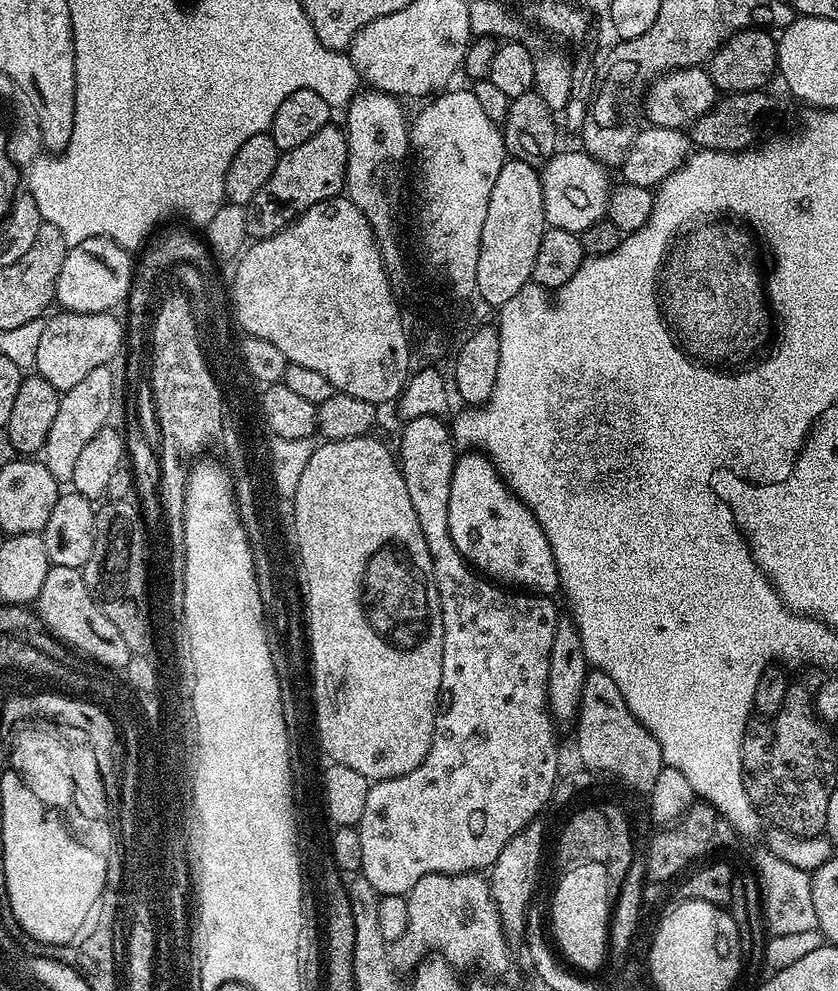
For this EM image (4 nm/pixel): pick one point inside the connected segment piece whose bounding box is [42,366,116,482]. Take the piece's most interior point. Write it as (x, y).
(85, 409)

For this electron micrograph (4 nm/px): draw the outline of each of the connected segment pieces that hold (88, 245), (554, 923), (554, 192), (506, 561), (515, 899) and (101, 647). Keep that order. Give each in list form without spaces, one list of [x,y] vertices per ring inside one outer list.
[[[105,236],[86,238],[86,242],[71,245],[66,254],[66,262],[62,262],[62,274],[58,274],[55,303],[65,312],[112,312],[129,299],[129,288],[134,277],[134,260],[128,256],[129,249],[123,248]]]
[[[573,864],[567,871],[552,892],[550,936],[559,955],[568,959],[573,969],[596,974],[592,972],[604,968],[609,955],[609,925],[614,907],[609,899],[607,868],[604,864]]]
[[[560,150],[544,161],[539,173],[545,221],[553,228],[579,234],[594,222],[605,219],[608,196],[614,187],[613,181],[608,181],[608,172],[609,169],[605,165],[598,163],[583,150],[577,152]]]
[[[468,450],[457,459],[454,478],[450,482],[450,538],[457,550],[477,573],[500,586],[523,590],[529,594],[551,597],[560,587],[558,566],[550,550],[550,542],[534,514],[522,503],[487,456]]]
[[[540,822],[527,824],[526,827],[502,849],[502,854],[492,863],[490,869],[490,887],[504,935],[509,941],[525,939],[525,920],[528,909],[533,903],[532,895],[536,892],[536,875],[540,872],[540,859],[544,856],[544,828]]]
[[[51,565],[46,582],[42,582],[42,590],[34,602],[34,611],[50,635],[89,661],[102,664],[105,668],[124,670],[133,656],[114,622],[106,618],[99,602],[90,594],[83,571],[79,568]]]

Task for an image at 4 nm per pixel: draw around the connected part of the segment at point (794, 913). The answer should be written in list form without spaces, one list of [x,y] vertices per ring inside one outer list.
[[[762,844],[751,852],[750,864],[758,878],[758,900],[762,902],[764,920],[771,935],[808,932],[819,927],[814,911],[811,873],[783,862]]]

